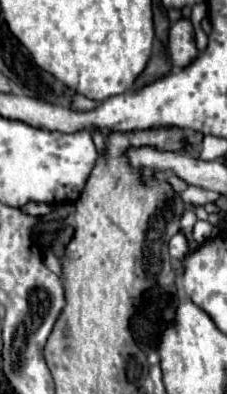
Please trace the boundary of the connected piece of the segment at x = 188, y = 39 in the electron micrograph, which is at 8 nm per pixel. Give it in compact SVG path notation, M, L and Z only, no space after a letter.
M178 19L168 33L168 53L176 67L186 67L196 55L194 43L194 27L190 19Z

